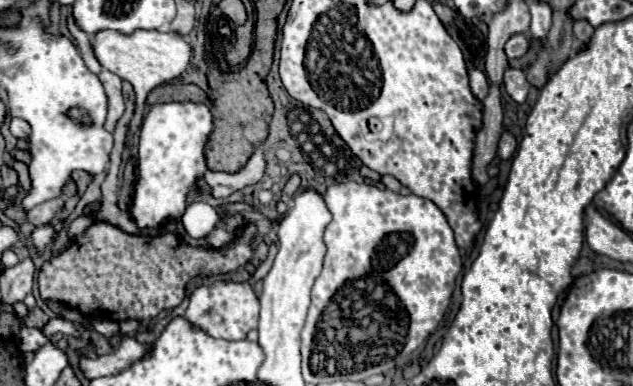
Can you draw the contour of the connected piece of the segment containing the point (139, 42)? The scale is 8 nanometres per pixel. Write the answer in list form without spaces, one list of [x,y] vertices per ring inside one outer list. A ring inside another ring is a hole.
[[[99,31],[93,41],[93,51],[99,59],[99,63],[109,69],[111,73],[119,75],[121,79],[129,81],[135,87],[137,93],[137,107],[135,107],[135,117],[131,123],[129,133],[133,135],[143,119],[143,107],[145,107],[145,97],[151,89],[165,81],[173,81],[187,73],[191,69],[191,59],[193,59],[193,47],[189,41],[179,35],[179,33],[161,33],[161,31],[135,31],[133,35],[121,35],[117,31]]]

